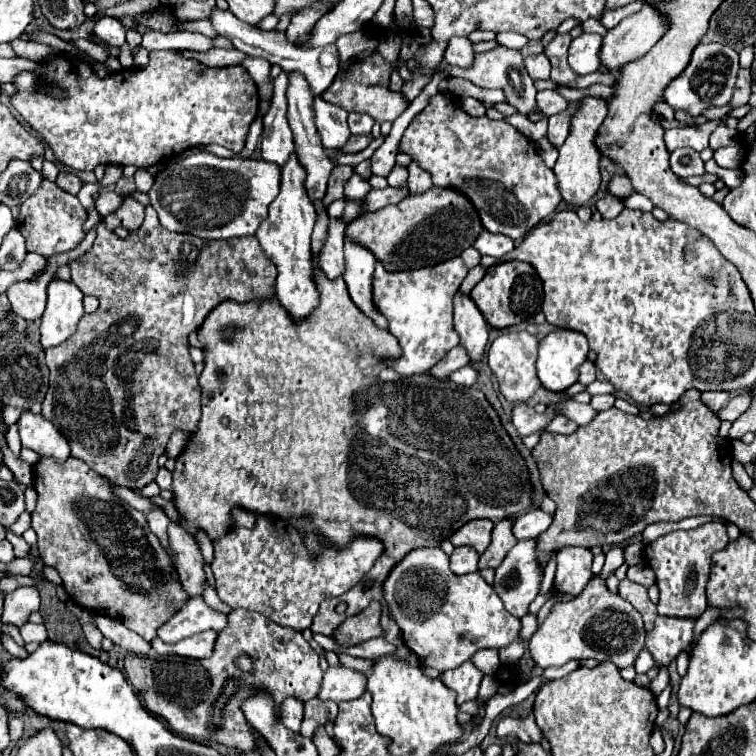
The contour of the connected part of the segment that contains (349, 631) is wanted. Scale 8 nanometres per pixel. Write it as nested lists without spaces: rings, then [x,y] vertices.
[[[373,601],[363,613],[349,617],[331,639],[339,645],[357,645],[371,637],[383,637],[385,631],[379,625],[379,617],[381,617],[381,605]]]

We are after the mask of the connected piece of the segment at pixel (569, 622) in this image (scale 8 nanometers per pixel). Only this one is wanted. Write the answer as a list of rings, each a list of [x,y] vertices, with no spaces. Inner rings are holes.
[[[601,575],[591,577],[589,583],[585,585],[585,589],[577,597],[573,597],[571,601],[557,603],[551,609],[551,613],[547,615],[547,619],[543,621],[543,625],[529,639],[531,657],[543,669],[553,667],[553,665],[565,665],[571,659],[589,659],[589,657],[595,657],[597,661],[611,661],[619,669],[623,669],[623,667],[629,667],[637,661],[643,647],[645,647],[645,627],[643,627],[641,613],[637,613],[637,609],[633,609],[633,605],[629,605],[625,599],[611,593],[605,587]]]

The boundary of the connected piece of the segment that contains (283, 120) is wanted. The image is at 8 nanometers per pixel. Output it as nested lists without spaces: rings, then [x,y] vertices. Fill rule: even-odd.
[[[283,71],[273,83],[275,91],[273,91],[271,109],[263,117],[261,155],[263,155],[265,161],[275,163],[279,167],[285,165],[285,161],[289,159],[289,155],[295,149],[293,133],[289,129],[289,123],[287,123],[287,99],[285,99],[287,85],[289,85],[287,71]]]

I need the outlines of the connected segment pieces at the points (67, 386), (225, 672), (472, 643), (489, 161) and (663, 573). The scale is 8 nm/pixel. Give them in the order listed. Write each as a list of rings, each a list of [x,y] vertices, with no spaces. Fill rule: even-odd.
[[[145,207],[145,221],[143,225],[129,233],[127,239],[119,239],[115,233],[107,233],[105,225],[99,223],[97,225],[97,239],[93,243],[93,247],[77,257],[75,261],[71,261],[71,277],[73,283],[77,287],[83,289],[83,293],[93,295],[101,301],[99,309],[91,315],[83,315],[79,321],[79,327],[75,331],[75,335],[71,339],[67,339],[63,345],[53,347],[49,351],[45,351],[45,359],[47,359],[47,367],[51,371],[51,379],[49,379],[49,391],[43,399],[43,417],[47,417],[69,441],[71,445],[71,455],[85,461],[93,471],[97,471],[101,477],[109,479],[109,481],[131,481],[131,489],[141,489],[147,483],[151,483],[157,475],[157,459],[165,453],[167,441],[171,437],[173,431],[181,429],[187,433],[195,433],[197,431],[197,421],[201,417],[201,387],[197,383],[197,373],[193,367],[193,359],[189,355],[189,333],[197,331],[201,327],[201,323],[205,321],[205,317],[221,303],[221,301],[237,301],[237,303],[249,303],[249,301],[263,301],[275,295],[275,277],[277,277],[277,267],[273,265],[273,261],[269,261],[269,257],[265,257],[265,251],[261,249],[259,241],[255,235],[249,237],[235,237],[229,241],[205,241],[199,237],[193,237],[193,243],[189,239],[189,235],[185,233],[171,233],[167,229],[163,229],[159,225],[157,213],[153,207]]]
[[[235,609],[229,615],[229,627],[217,637],[213,655],[203,661],[187,657],[165,655],[151,659],[147,655],[125,655],[127,681],[139,693],[145,709],[163,717],[175,733],[195,739],[213,739],[243,753],[257,751],[251,735],[251,725],[239,709],[239,701],[249,697],[257,687],[271,693],[275,705],[285,697],[307,701],[317,695],[323,671],[319,667],[319,653],[295,629],[281,629],[261,613]],[[235,655],[251,655],[255,671],[241,673],[235,667]]]
[[[439,547],[411,551],[389,573],[383,587],[383,595],[389,611],[393,613],[393,619],[401,627],[405,645],[417,653],[421,665],[433,667],[437,671],[455,669],[461,663],[469,661],[479,649],[489,649],[489,647],[501,649],[519,637],[521,621],[505,613],[505,607],[501,605],[501,599],[497,597],[493,587],[487,585],[479,573],[469,573],[465,577],[453,575],[449,569],[449,557]]]
[[[441,93],[433,95],[427,103],[427,107],[415,115],[415,119],[405,129],[401,141],[399,141],[399,153],[407,153],[423,171],[427,171],[433,179],[435,187],[457,187],[469,201],[473,201],[473,207],[477,209],[477,215],[481,217],[481,225],[491,233],[501,233],[511,237],[513,241],[523,239],[527,231],[531,231],[535,225],[539,225],[547,215],[551,215],[557,205],[561,203],[561,193],[557,189],[557,177],[555,173],[543,163],[535,141],[519,133],[515,127],[511,127],[507,121],[493,121],[487,115],[485,117],[471,117],[461,109],[459,97],[445,97]]]
[[[707,523],[695,531],[671,531],[645,547],[645,563],[657,575],[659,603],[657,611],[665,617],[699,617],[707,609],[707,597],[701,595],[701,579],[709,575],[711,555],[729,543],[727,529],[719,523]]]

